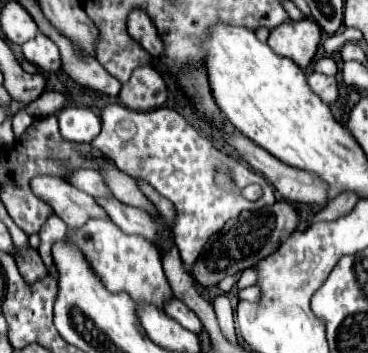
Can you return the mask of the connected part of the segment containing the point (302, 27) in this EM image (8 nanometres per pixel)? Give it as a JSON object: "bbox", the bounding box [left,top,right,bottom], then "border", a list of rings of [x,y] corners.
{"bbox":[267,20,321,70],"border":[[[291,20],[289,24],[271,30],[267,44],[279,56],[291,58],[303,70],[311,64],[321,40],[321,28],[313,20]]]}

